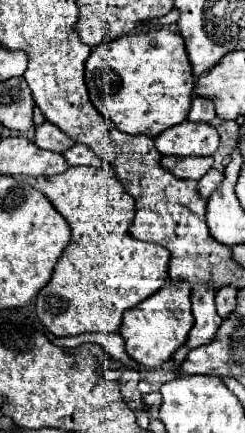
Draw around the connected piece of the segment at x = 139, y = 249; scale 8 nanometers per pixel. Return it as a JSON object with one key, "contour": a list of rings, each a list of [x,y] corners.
{"contour":[[[69,167],[65,173],[55,177],[19,177],[19,179],[27,181],[31,187],[41,191],[53,203],[53,207],[67,219],[71,227],[71,241],[65,247],[59,263],[55,265],[51,281],[37,295],[39,321],[55,337],[67,337],[91,331],[117,333],[123,321],[123,313],[141,303],[143,299],[151,297],[167,283],[167,265],[169,265],[167,249],[153,243],[131,239],[127,227],[131,227],[135,215],[135,205],[133,205],[135,201],[123,189],[119,179],[107,169]]]}

